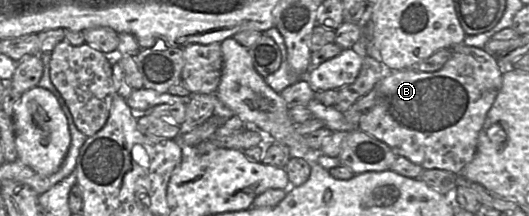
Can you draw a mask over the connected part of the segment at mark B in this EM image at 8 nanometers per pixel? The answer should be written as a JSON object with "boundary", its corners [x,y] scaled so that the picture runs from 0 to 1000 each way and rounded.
{"boundary":[[[877,199],[858,208],[854,218],[851,269],[837,310],[826,329],[794,333],[767,315],[732,333],[730,347],[707,398],[713,431],[713,463],[707,491],[682,542],[677,593],[732,667],[749,718],[767,727],[802,782],[832,782],[870,806],[875,778],[892,745],[900,708],[905,611],[915,574],[922,514],[930,495],[936,454],[945,421],[951,333],[953,319],[943,306],[940,269],[926,255],[911,222],[885,213]]]}

